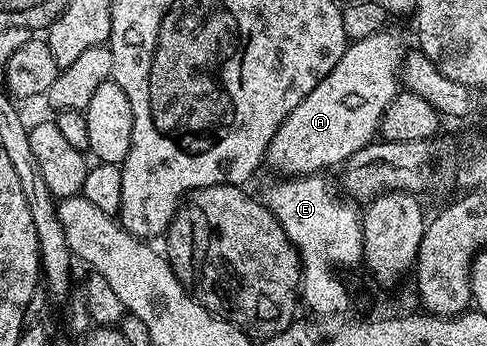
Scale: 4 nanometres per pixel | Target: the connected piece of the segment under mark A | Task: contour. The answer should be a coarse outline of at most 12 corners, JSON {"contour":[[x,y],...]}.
{"contour":[[392,28],[349,41],[283,119],[285,177],[344,164],[378,136],[407,56]]}

